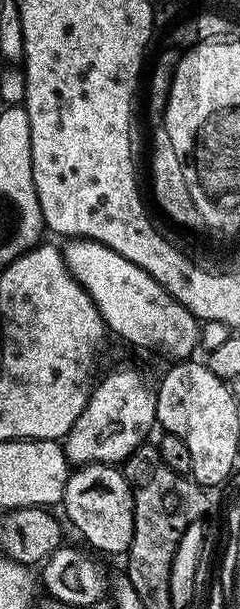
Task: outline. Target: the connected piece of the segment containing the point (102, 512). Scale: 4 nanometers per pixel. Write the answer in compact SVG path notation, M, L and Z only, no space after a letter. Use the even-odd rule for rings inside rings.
M104 463L78 466L65 486L64 507L74 529L95 550L121 556L128 552L133 536L133 488L116 466Z

